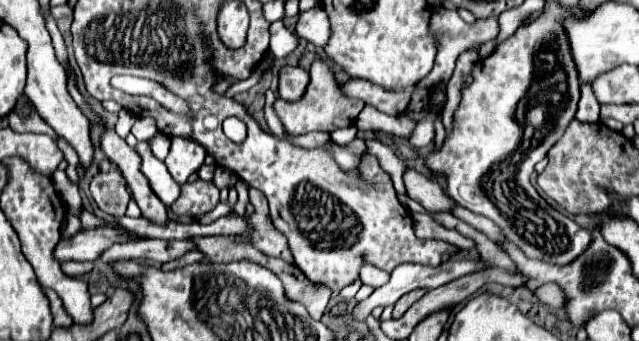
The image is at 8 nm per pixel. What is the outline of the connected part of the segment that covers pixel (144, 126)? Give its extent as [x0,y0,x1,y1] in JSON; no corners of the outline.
[131,118,157,140]

